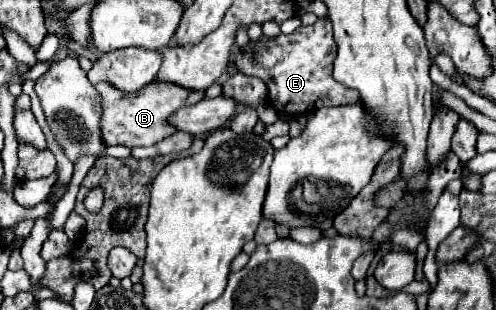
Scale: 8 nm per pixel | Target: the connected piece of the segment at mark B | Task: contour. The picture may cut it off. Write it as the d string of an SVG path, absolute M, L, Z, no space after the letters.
M109 82L95 84L95 90L103 98L103 118L101 118L101 134L107 146L153 146L155 142L171 136L175 128L169 124L169 114L175 114L179 108L197 104L205 98L205 90L189 90L177 86L173 82L153 82L137 92L121 92Z

